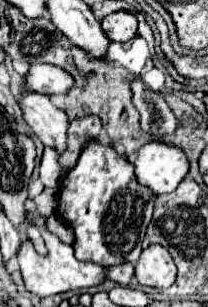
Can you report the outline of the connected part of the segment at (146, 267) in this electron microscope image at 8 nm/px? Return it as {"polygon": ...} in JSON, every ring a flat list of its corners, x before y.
{"polygon":[[150,245,142,251,136,263,136,281,144,287,168,289,176,279,176,265,170,253,160,245]]}

